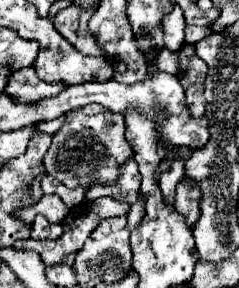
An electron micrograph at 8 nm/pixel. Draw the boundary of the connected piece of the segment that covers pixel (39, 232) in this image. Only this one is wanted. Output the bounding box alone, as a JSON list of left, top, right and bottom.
[32,214,62,238]

